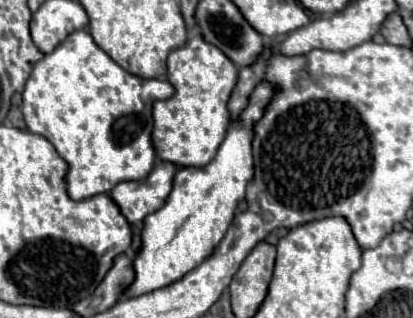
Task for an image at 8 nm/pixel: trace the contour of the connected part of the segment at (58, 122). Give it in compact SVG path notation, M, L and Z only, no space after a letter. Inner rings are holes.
M75 30L51 54L45 54L35 64L23 90L21 112L29 132L45 136L55 146L59 156L67 160L67 194L73 200L85 200L95 194L109 194L119 182L141 180L151 172L155 162L151 140L153 102L167 100L173 94L175 88L167 80L129 74L93 42L87 30Z

